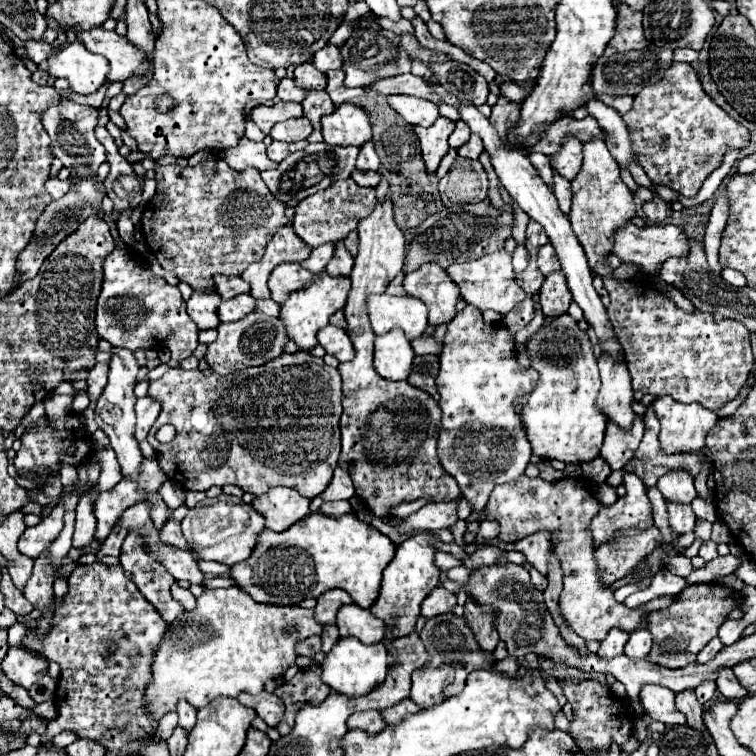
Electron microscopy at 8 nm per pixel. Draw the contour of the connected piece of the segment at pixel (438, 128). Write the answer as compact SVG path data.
M438 117L434 121L434 125L430 127L420 127L416 125L414 131L420 139L420 145L422 145L422 157L426 161L426 169L428 171L436 171L442 157L448 153L448 137L454 129L454 121L450 121L448 117Z

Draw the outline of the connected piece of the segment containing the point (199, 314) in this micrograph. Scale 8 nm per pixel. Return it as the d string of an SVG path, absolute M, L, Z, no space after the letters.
M198 289L192 293L192 297L186 301L188 315L200 329L210 329L218 327L220 319L216 315L218 305L222 303L218 293L204 293L204 289Z

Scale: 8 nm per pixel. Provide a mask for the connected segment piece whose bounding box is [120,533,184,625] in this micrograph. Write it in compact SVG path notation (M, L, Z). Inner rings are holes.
M138 533L126 535L120 563L124 567L124 573L136 583L148 603L154 605L162 615L166 625L172 625L172 621L184 613L180 603L176 603L170 595L170 587L176 579L168 573L168 569L164 569L162 563L158 563L144 551L144 543L140 541Z

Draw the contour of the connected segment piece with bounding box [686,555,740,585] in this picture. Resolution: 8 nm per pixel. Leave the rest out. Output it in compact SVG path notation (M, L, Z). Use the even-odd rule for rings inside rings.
M726 555L726 557L716 557L708 561L702 569L692 569L692 573L686 577L688 585L700 585L700 583L712 583L718 577L734 573L734 569L740 565L740 557Z

